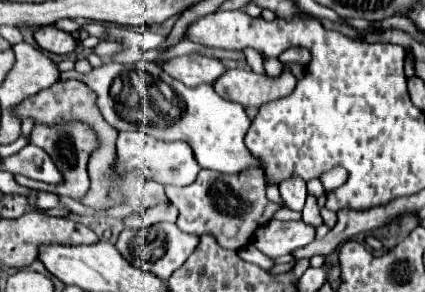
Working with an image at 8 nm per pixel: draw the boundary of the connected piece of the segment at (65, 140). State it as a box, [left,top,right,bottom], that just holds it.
[16,122,98,200]

